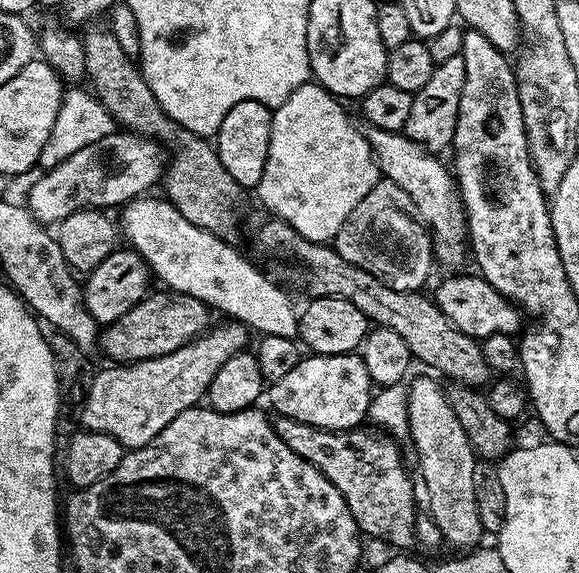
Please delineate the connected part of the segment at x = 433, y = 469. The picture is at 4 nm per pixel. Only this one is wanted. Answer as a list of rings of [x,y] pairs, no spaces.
[[[428,376],[411,381],[408,389],[408,436],[420,459],[420,476],[428,491],[427,511],[442,530],[445,545],[472,550],[481,543],[480,536],[485,535],[478,518],[478,498],[474,498],[474,470],[478,457],[466,438],[466,430],[462,430],[462,422],[458,422],[458,414],[454,414],[450,406],[447,391],[443,387],[440,389],[441,381]]]

